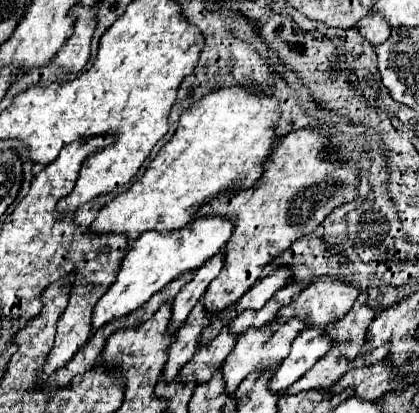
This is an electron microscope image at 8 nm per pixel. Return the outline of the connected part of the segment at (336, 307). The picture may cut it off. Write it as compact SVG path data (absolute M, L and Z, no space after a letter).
M320 276L316 282L306 286L288 306L284 306L278 318L306 316L308 326L328 326L342 318L354 304L360 292L358 284L336 280L330 276Z

